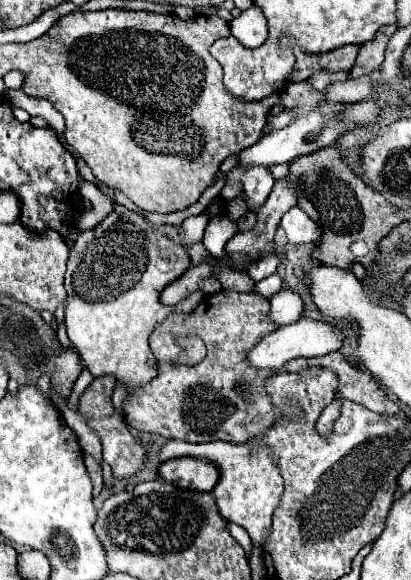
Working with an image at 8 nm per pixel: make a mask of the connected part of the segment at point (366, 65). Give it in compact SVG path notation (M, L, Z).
M383 27L379 29L379 33L375 35L375 39L363 43L359 47L359 55L357 55L357 63L353 65L351 69L351 77L361 77L361 75L367 75L367 73L373 73L379 69L379 65L383 63L383 57L385 57L385 47L387 47L387 41L389 41L389 31L395 31L395 27Z

